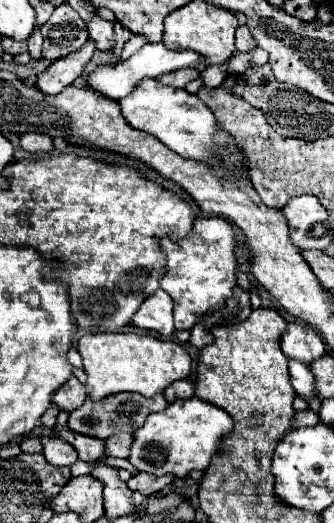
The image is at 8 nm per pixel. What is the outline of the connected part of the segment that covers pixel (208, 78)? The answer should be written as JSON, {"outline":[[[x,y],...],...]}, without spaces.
{"outline":[[[227,64],[207,66],[207,68],[201,72],[201,78],[203,78],[203,86],[205,86],[205,88],[217,88],[217,86],[221,86],[223,80],[227,78]]]}

